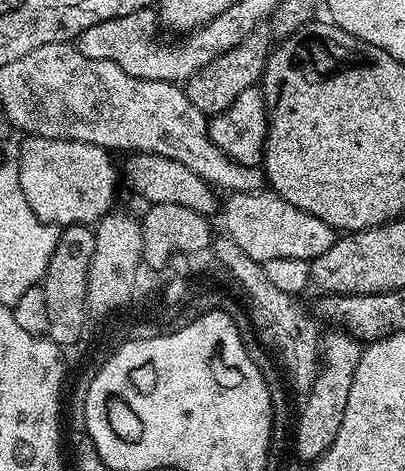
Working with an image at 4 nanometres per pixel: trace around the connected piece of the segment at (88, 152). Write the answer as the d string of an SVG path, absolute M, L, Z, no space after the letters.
M34 135L26 137L24 140L26 141L21 148L21 154L17 158L20 170L19 182L28 205L42 223L63 228L73 224L91 226L101 220L106 213L112 211L117 180L119 184L119 170L118 167L116 170L114 157L108 149L78 140L45 139L42 136Z

